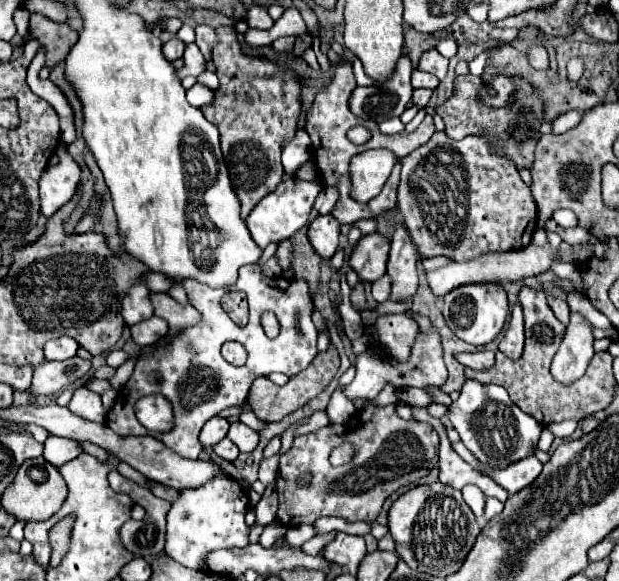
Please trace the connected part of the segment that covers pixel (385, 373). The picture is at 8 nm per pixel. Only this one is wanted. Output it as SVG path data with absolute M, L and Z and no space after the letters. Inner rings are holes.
M430 327L428 333L422 333L422 331L416 333L416 341L410 349L410 357L406 363L400 363L390 355L382 355L382 359L374 359L370 353L362 353L362 355L357 356L354 366L356 376L353 382L344 389L344 393L350 401L356 397L372 401L384 389L386 383L394 385L394 389L400 391L406 387L422 387L422 389L432 387L432 385L440 387L448 379L448 371L446 371L446 365L442 359L442 341L440 341L436 327Z

